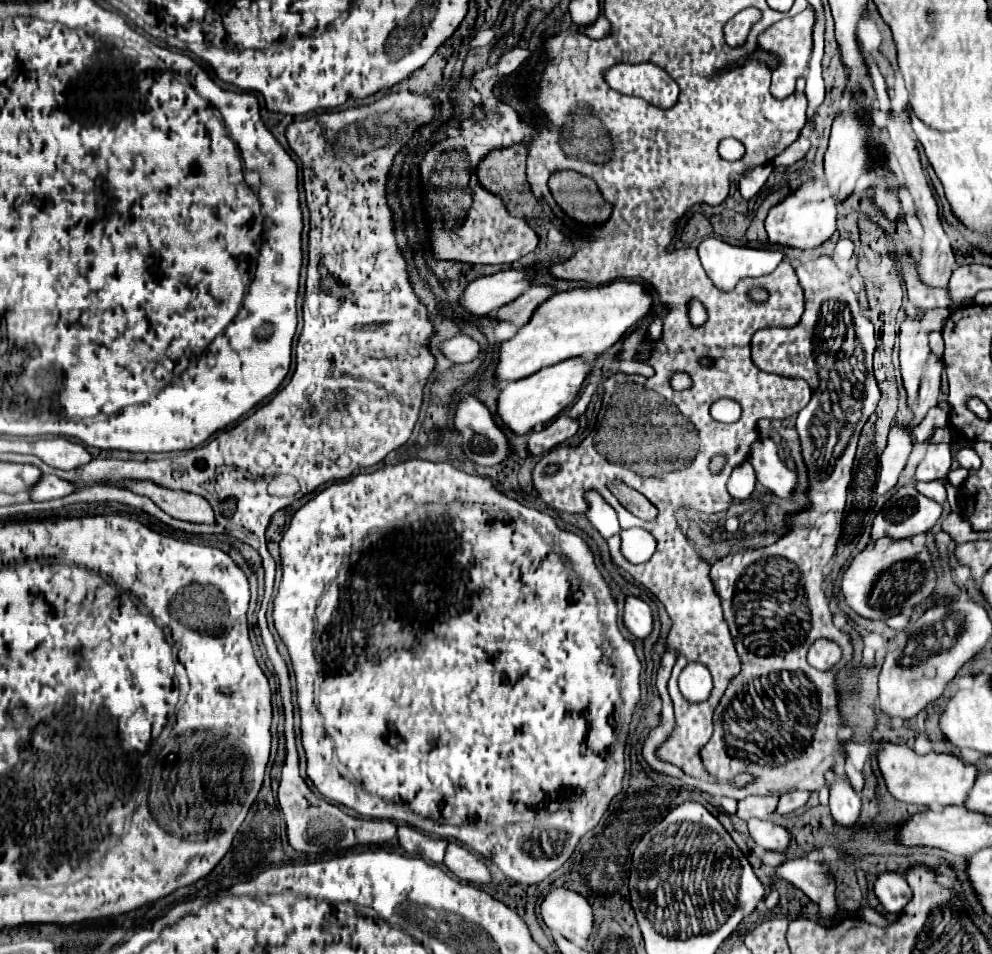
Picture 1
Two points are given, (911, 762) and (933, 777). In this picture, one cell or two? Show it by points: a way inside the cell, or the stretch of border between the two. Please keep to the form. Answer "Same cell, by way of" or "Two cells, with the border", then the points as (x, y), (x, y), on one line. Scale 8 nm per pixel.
Same cell, by way of (923, 766)

